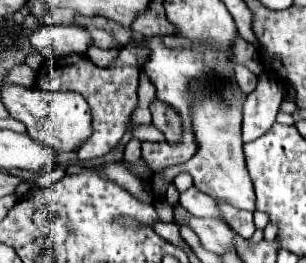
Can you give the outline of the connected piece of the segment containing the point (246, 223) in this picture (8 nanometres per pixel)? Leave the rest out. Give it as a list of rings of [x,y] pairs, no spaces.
[[[217,203],[217,209],[221,211],[221,215],[225,217],[225,221],[245,239],[249,239],[255,233],[255,225],[253,225],[253,213],[249,211],[239,211],[231,205],[225,203]]]

